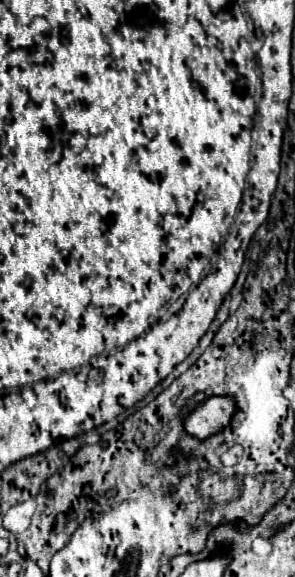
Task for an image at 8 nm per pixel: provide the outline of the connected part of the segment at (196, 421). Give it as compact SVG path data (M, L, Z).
M230 395L206 397L184 417L184 431L194 439L204 441L220 433L230 423L236 409L236 401Z

